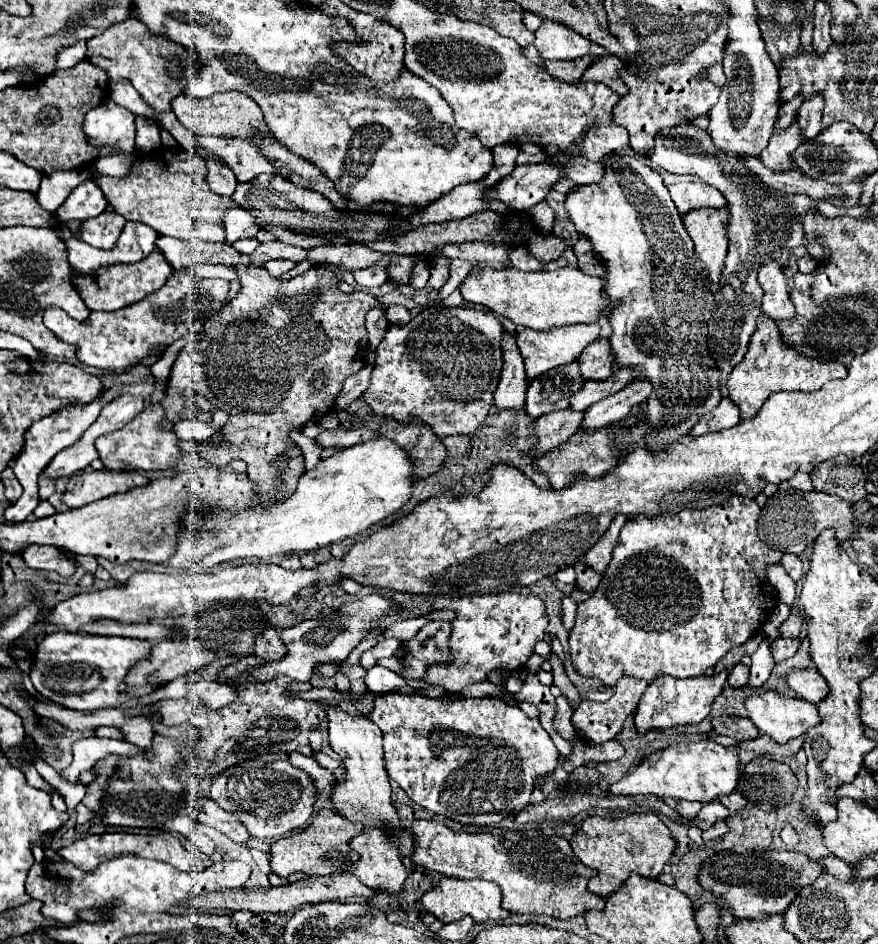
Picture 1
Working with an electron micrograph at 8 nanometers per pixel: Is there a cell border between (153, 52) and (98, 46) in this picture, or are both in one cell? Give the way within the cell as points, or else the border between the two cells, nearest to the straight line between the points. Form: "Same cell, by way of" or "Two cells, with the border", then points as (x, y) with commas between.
Same cell, by way of (137, 35)

